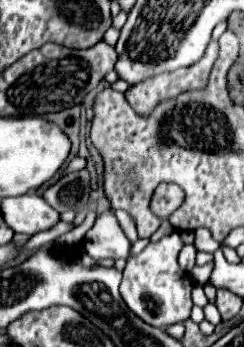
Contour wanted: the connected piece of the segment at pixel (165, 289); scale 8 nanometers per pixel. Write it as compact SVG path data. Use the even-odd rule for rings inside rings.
M174 231L166 237L162 237L158 243L148 243L142 253L136 257L126 259L124 267L124 279L120 285L120 295L124 303L134 311L142 321L146 321L152 327L168 327L174 323L184 323L190 317L192 309L192 277L180 269L178 265L178 253L182 249L182 239Z

